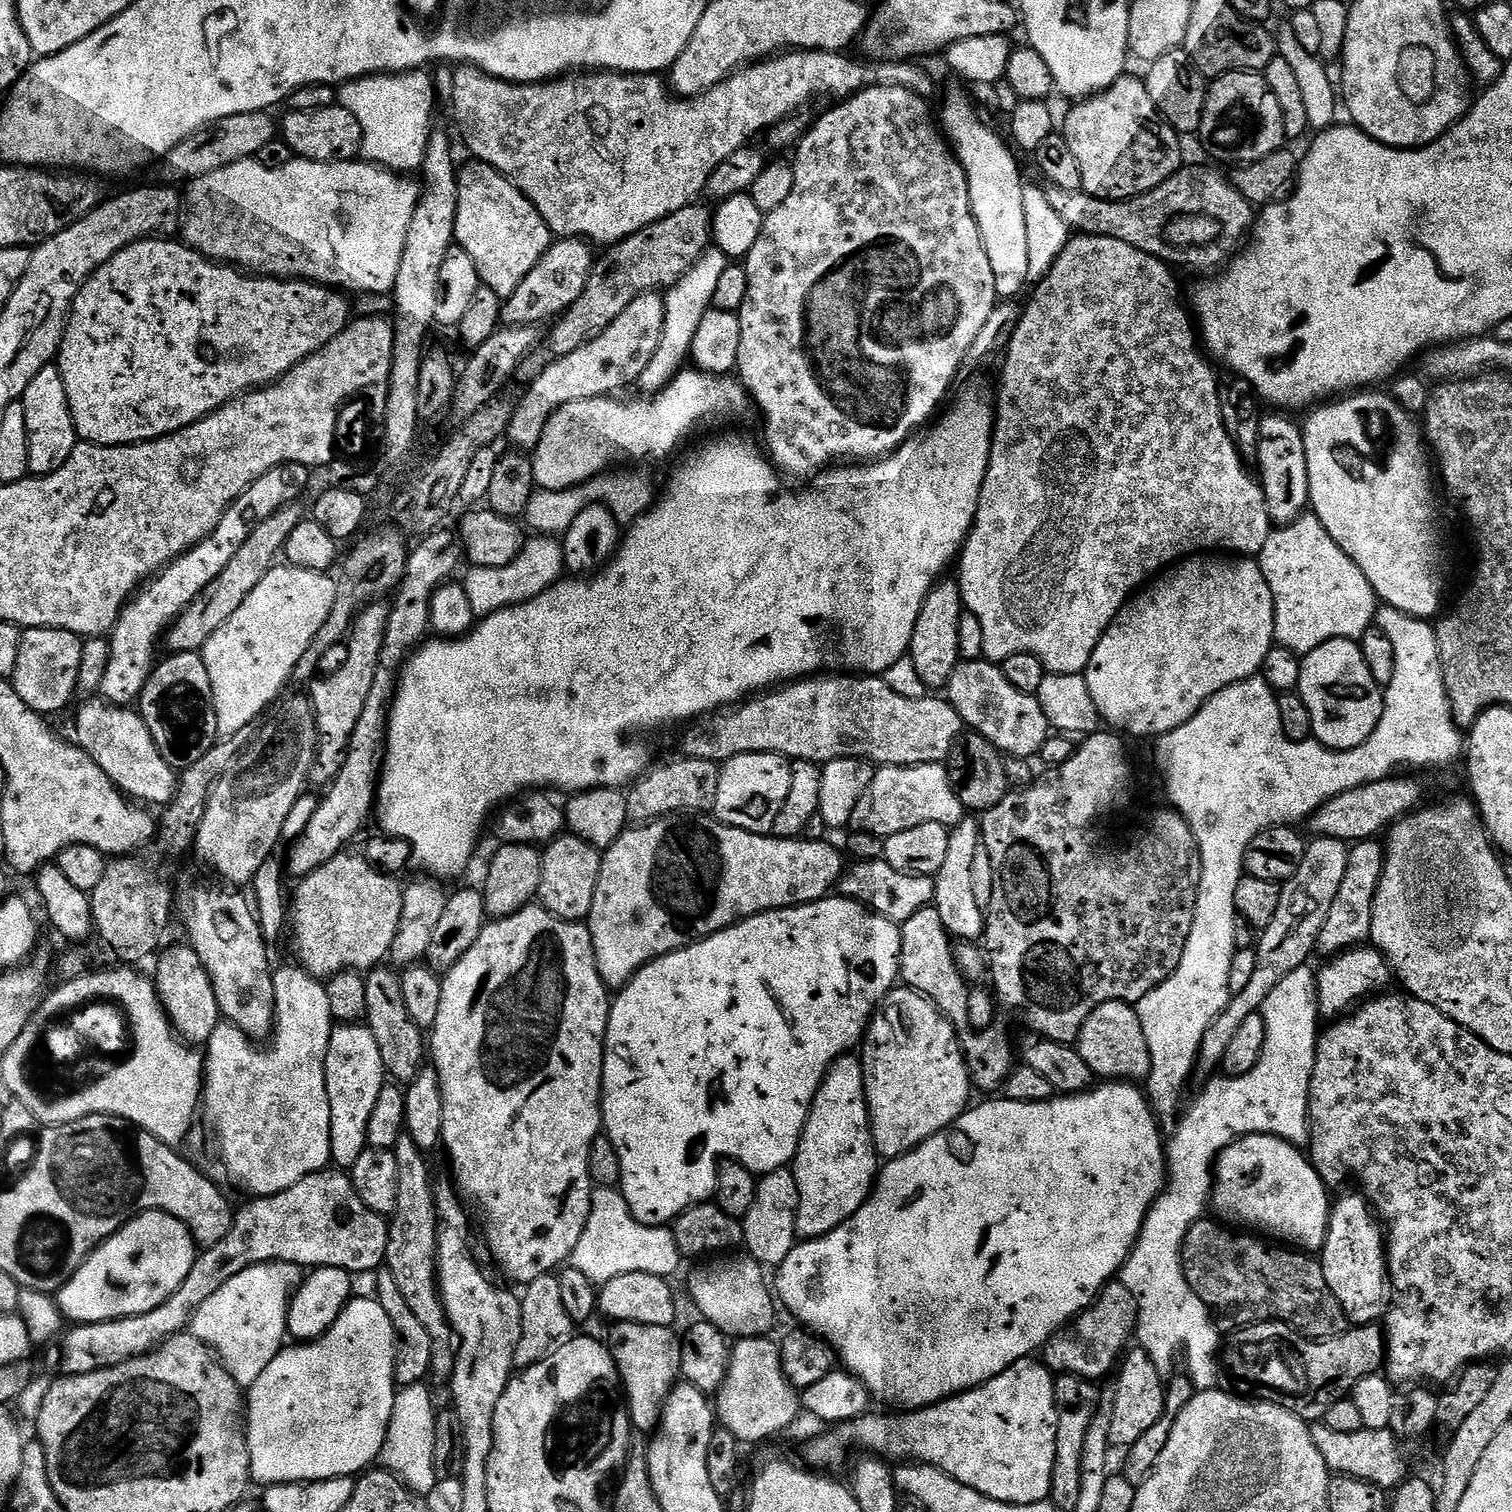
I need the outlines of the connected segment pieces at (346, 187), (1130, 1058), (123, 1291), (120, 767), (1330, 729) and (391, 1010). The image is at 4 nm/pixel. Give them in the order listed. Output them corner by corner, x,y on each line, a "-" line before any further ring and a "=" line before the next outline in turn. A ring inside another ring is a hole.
254,158
234,162
222,170
214,170
202,178
191,181
187,185
186,195
182,200
182,236
183,243
193,248
201,256
208,257
213,262
223,262
257,276
271,276
273,278
287,278
289,280
306,280
321,286
331,286
345,293
360,292
370,296
382,296
391,293
398,278
398,266
402,266
402,250
406,250
406,232
410,230
410,220
414,218
414,210
420,201
421,185
415,179
398,172
389,172
378,164
365,162
363,159
343,160
327,164
317,160
301,160
293,158
289,164
278,170
270,170
262,166
=
1121,998
1102,1002
1082,1026
1074,1050
1086,1062
1093,1077
1108,1082
1144,1082
1152,1072
1150,1046
1146,1046
1146,1034
1142,1034
1142,1022
1135,1007
-
1128,1003
1128,1004
1127,1004
=
142,1212
139,1216
133,1216
119,1232
99,1244
82,1262
80,1269
61,1286
58,1293
61,1317
77,1325
146,1314
154,1310
154,1306
162,1306
162,1302
166,1302
166,1298
170,1298
170,1294
186,1282
186,1274
190,1274
190,1266
194,1266
197,1255
196,1241
178,1218
165,1212
=
92,696
85,700
88,701
79,708
74,722
77,747
87,753
125,797
145,805
169,804
176,793
178,772
158,753
145,720
137,711
126,706
110,705
103,697
=
1331,640
1318,650
1314,650
1302,660
1302,678
1298,689
1301,698
1310,709
1312,719
1312,736
1327,748
1335,748
1337,752
1349,752
1351,748
1362,746
1373,734
1384,713
1385,689
1374,682
1374,674
1370,674
1370,666
1366,666
1366,658
1362,658
1359,643
1354,640
=
377,966
364,976
366,982
366,1010
368,1011
366,1026
374,1034
374,1042
378,1042
378,1051
382,1053
385,1073
393,1081
406,1086
419,1074
422,1065
425,1063
426,1036
422,1029
410,1018
410,1014
406,1014
406,1001
402,998
400,976
397,973
392,973
391,970
393,971
388,966

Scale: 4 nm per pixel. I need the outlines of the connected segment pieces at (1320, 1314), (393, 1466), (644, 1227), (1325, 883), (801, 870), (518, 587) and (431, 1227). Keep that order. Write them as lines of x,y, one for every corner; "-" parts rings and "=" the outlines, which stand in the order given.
1211,1219
1199,1220
1188,1228
1182,1246
1182,1266
1186,1282
1194,1290
1194,1294
1198,1294
1198,1298
1202,1298
1205,1306
1221,1321
1224,1319
1236,1324
1232,1326
1247,1326
1265,1324
1267,1320
1278,1320
1302,1330
1303,1335
1310,1340
1331,1340
1332,1337
1342,1336
1348,1331
1348,1316
1342,1310
1338,1298
1334,1298
1330,1286
1326,1286
1323,1263
1315,1255
1269,1242
1256,1234
1233,1230
=
427,1383
406,1384
397,1391
394,1398
394,1410
390,1414
390,1426
386,1430
386,1442
378,1464
383,1471
392,1472
411,1492
428,1497
434,1490
437,1476
434,1468
435,1420
438,1405
432,1401
432,1392
=
593,1187
590,1214
582,1238
578,1238
578,1246
574,1246
572,1251
571,1267
582,1270
586,1278
602,1286
622,1274
654,1274
672,1278
680,1263
682,1257
671,1227
638,1222
619,1190
=
1316,836
1313,841
1313,844
1311,841
1305,847
1304,861
1302,866
1298,866
1298,874
1283,881
1278,911
1270,921
1270,926
1259,933
1260,944
1255,945
1258,970
1254,970
1246,990
1233,995
1226,1010
1222,1010
1222,1014
1202,1038
1194,1069
1197,1077
1211,1077
1215,1073
1212,1071
1215,1068
1217,1071
1223,1065
1226,1050
1230,1050
1230,1042
1234,1042
1238,1030
1242,1030
1242,1022
1250,1018
1250,1014
1261,1011
1266,998
1270,998
1270,990
1274,990
1278,982
1282,982
1282,978
1286,978
1294,970
1305,967
1309,963
1308,959
1316,952
1318,934
1322,934
1322,926
1326,926
1326,914
1330,914
1330,906
1342,887
1342,880
1346,878
1349,845
1345,841
1325,836
=
677,814
663,820
654,820
650,824
629,827
618,838
618,842
614,842
614,846
610,846
603,853
598,874
598,890
594,890
594,906
590,906
590,914
586,921
602,982
609,990
619,990
637,972
641,972
651,960
662,958
666,954
676,952
679,948
687,948
689,944
702,940
706,936
712,936
715,932
729,928
731,924
737,924
740,920
757,916
759,912
772,912
775,908
797,908
799,904
813,904
816,900
823,900
839,885
840,878
846,871
845,853
841,849
840,853
834,845
828,843
827,839
806,841
801,838
781,838
771,834
759,836
753,832
738,830
729,824
722,824
708,814
=
536,534
525,539
524,548
506,566
469,567
467,571
468,577
463,577
462,580
466,598
470,598
470,606
475,610
477,617
483,618
489,616
491,612
497,612
534,598
561,579
566,572
564,545
559,539
=
401,1134
398,1142
391,1149
394,1162
398,1162
398,1202
388,1220
388,1245
384,1255
384,1264
390,1270
390,1274
394,1274
394,1282
399,1292
406,1297
410,1310
414,1310
414,1318
418,1318
418,1322
422,1322
422,1326
426,1328
426,1334
430,1334
432,1339
431,1375
448,1382
452,1378
456,1353
451,1328
444,1314
444,1304
440,1301
440,1290
436,1282
436,1207
434,1186
432,1182
429,1183
428,1160
424,1157
427,1155
425,1149
420,1148
418,1142
414,1142
414,1138
406,1134

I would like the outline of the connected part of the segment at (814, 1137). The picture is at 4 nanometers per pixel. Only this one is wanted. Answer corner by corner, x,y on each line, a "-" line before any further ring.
859,1055
839,1056
828,1067
828,1072
816,1091
791,1170
796,1176
798,1186
796,1234
800,1240
817,1240
830,1230
842,1226
842,1222
849,1220
866,1202
878,1175
878,1157
876,1148
872,1145
872,1126
864,1093
864,1065

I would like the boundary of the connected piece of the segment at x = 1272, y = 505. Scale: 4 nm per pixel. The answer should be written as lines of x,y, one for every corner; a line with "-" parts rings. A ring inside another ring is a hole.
1272,410
1261,415
1260,433
1254,463
1260,467
1258,479
1266,494
1266,508
1273,525
1283,526
1294,522
1309,511
1310,470
1306,466
1306,442
1304,430
1299,423
1291,420
1291,415
1280,410

